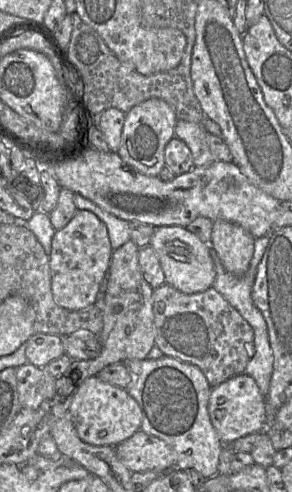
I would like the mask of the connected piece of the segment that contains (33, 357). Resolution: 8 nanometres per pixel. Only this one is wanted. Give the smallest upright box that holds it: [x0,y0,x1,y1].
[26,333,64,368]

